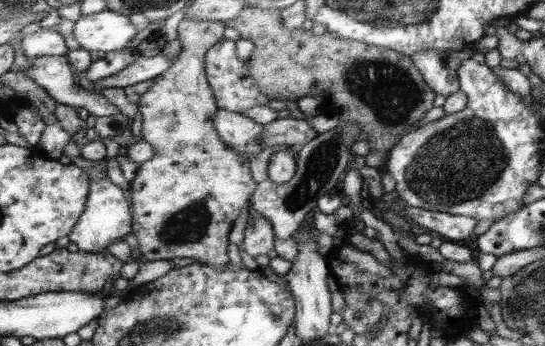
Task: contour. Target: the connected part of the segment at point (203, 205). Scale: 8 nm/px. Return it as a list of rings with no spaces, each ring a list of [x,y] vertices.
[[[184,18],[178,25],[178,39],[181,41],[182,51],[178,55],[177,62],[172,64],[164,74],[153,78],[153,87],[151,87],[146,94],[141,96],[140,102],[138,103],[139,113],[141,113],[141,118],[143,119],[143,130],[141,130],[140,137],[144,142],[150,143],[153,149],[155,149],[155,158],[151,158],[148,162],[142,163],[137,170],[137,174],[135,174],[135,177],[130,182],[131,204],[133,205],[133,236],[139,241],[138,248],[148,261],[172,261],[174,258],[192,258],[195,260],[195,263],[225,268],[229,262],[229,258],[227,258],[227,244],[230,244],[230,242],[227,242],[229,230],[231,230],[231,226],[234,226],[235,220],[237,220],[239,214],[241,214],[241,210],[250,204],[250,196],[255,192],[255,187],[257,186],[257,183],[251,176],[250,162],[245,157],[237,156],[237,154],[231,152],[231,150],[228,149],[228,144],[217,134],[218,131],[215,126],[213,126],[213,117],[217,115],[217,108],[219,108],[219,106],[216,105],[215,94],[213,93],[212,86],[209,85],[204,62],[207,52],[224,38],[223,31],[225,27],[223,21]]]

